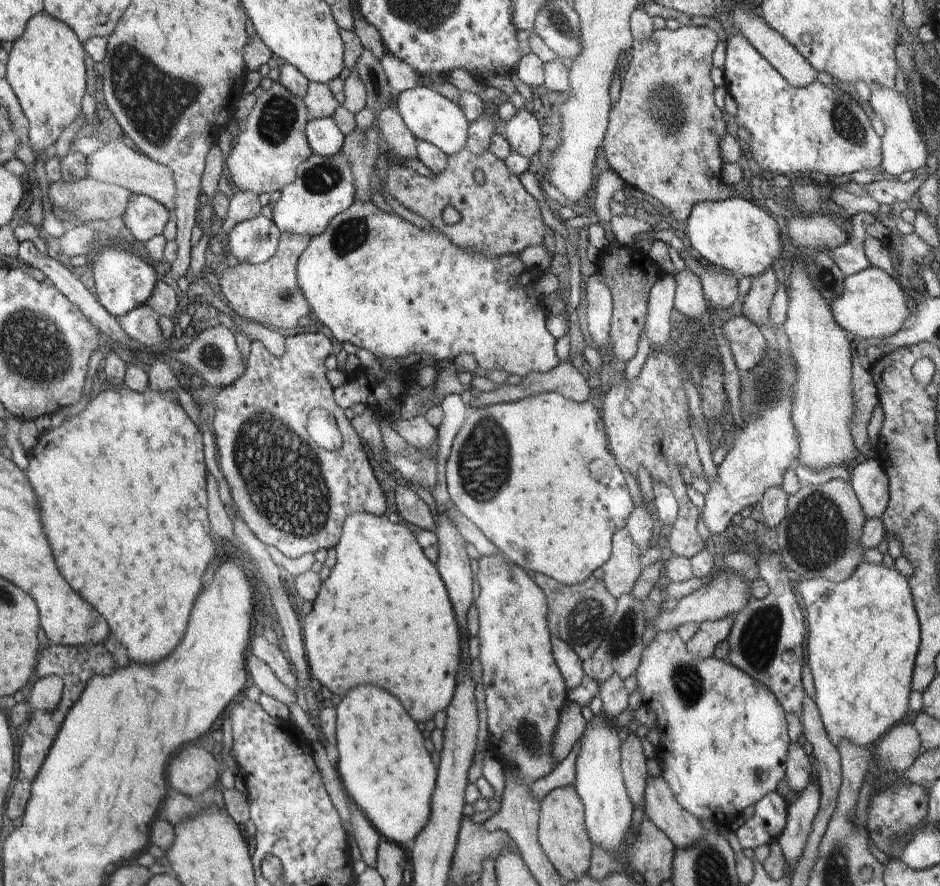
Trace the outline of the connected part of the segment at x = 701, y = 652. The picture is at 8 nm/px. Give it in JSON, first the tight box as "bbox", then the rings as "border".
{"bbox":[686,614,735,658],"border":[[[728,614],[720,620],[706,620],[699,625],[699,632],[686,643],[686,648],[698,658],[713,656],[716,644],[726,640],[732,629],[735,616]]]}

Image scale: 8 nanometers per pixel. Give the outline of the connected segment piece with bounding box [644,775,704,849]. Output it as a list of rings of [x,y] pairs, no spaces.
[[[649,776],[644,792],[645,818],[649,819],[656,828],[678,848],[694,846],[704,828],[696,819],[676,802],[672,790],[661,776]]]

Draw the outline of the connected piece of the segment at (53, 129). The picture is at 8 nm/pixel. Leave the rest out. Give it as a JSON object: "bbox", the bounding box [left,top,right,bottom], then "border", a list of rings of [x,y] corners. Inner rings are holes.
{"bbox":[5,12,88,151],"border":[[[45,12],[32,16],[24,34],[13,44],[5,80],[28,120],[30,146],[34,150],[46,151],[81,114],[81,103],[88,86],[85,66],[87,52],[65,23]]]}

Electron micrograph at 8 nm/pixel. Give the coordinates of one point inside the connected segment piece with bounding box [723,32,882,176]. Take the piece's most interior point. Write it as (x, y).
(817, 128)

